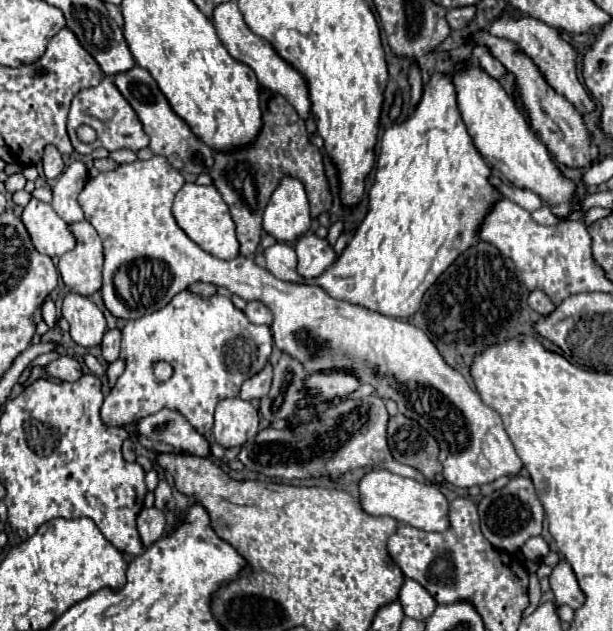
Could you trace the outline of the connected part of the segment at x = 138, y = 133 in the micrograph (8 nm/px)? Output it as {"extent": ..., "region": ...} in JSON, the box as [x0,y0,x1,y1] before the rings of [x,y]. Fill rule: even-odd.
{"extent":[67,77,149,155],"region":[[[105,77],[97,87],[89,87],[89,89],[81,89],[71,103],[71,111],[67,117],[67,133],[71,139],[71,145],[77,153],[81,155],[89,155],[93,149],[97,147],[105,147],[107,151],[117,151],[117,149],[131,149],[131,151],[139,151],[143,147],[149,145],[149,137],[143,131],[143,125],[139,121],[139,117],[135,115],[133,107],[125,101],[125,97],[119,93],[119,89],[113,83],[113,77]],[[79,125],[89,125],[97,131],[97,141],[91,145],[85,145],[77,139],[75,129]]]}

